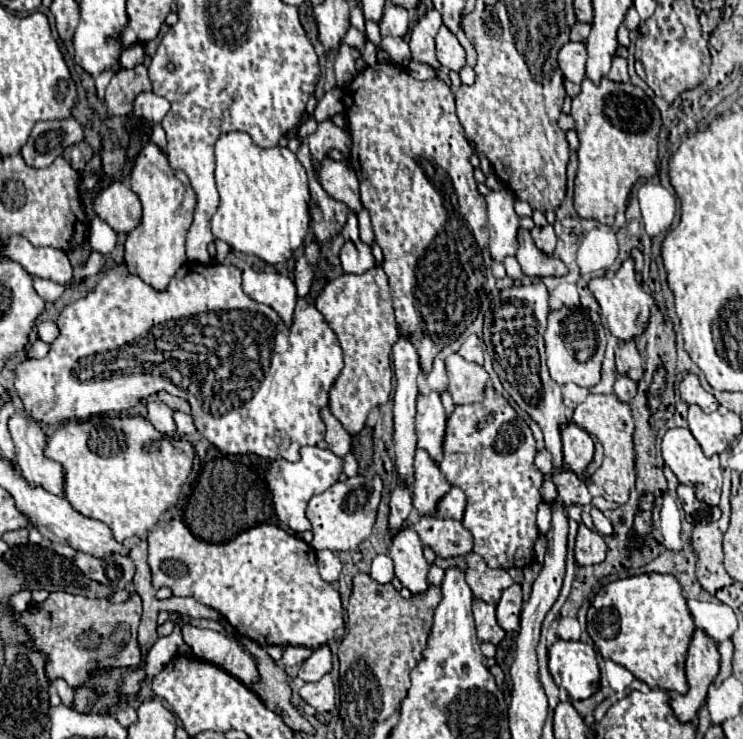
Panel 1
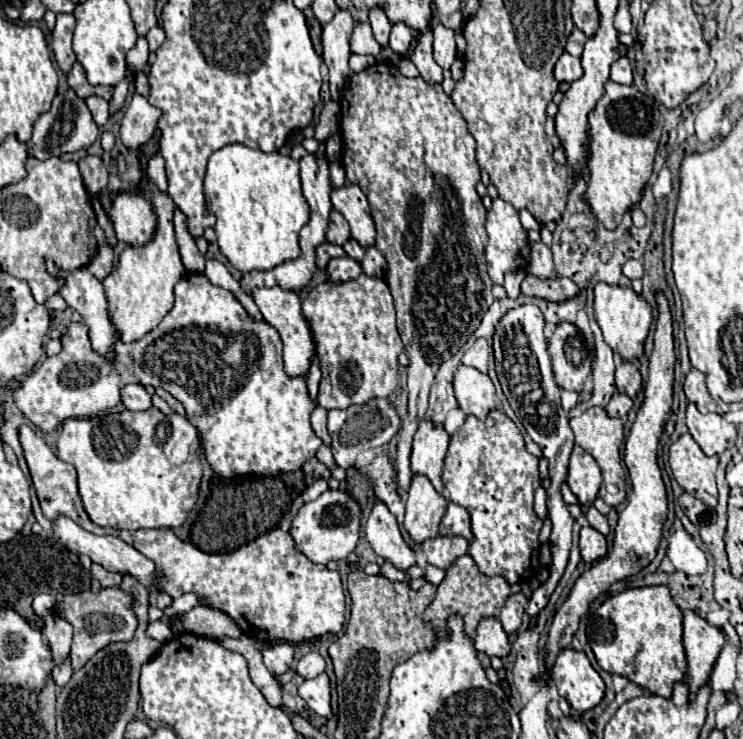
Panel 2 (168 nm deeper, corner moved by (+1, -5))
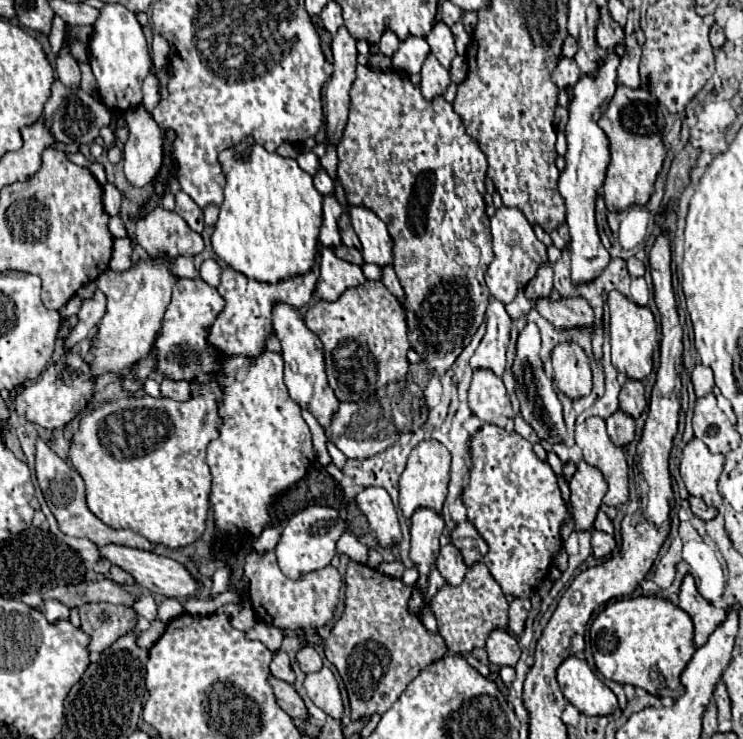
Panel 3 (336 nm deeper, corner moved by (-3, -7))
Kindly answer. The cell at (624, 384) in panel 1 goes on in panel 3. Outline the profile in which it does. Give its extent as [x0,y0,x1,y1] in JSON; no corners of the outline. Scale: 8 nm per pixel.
[607,411,635,449]

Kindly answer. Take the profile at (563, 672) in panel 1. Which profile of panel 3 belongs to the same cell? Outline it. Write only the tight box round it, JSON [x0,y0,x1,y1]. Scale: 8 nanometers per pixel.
[557,659,617,717]

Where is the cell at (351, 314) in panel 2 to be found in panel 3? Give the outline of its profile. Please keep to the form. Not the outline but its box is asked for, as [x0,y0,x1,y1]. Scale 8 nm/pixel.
[305,281,411,401]

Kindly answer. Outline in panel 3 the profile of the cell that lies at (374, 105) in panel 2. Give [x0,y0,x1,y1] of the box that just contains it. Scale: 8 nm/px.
[337,65,493,373]

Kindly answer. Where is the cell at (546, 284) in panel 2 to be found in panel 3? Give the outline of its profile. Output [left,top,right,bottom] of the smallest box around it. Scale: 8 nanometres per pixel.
[535,297,595,331]

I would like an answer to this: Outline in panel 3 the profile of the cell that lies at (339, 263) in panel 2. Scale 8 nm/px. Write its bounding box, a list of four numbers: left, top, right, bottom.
[315,247,365,301]

